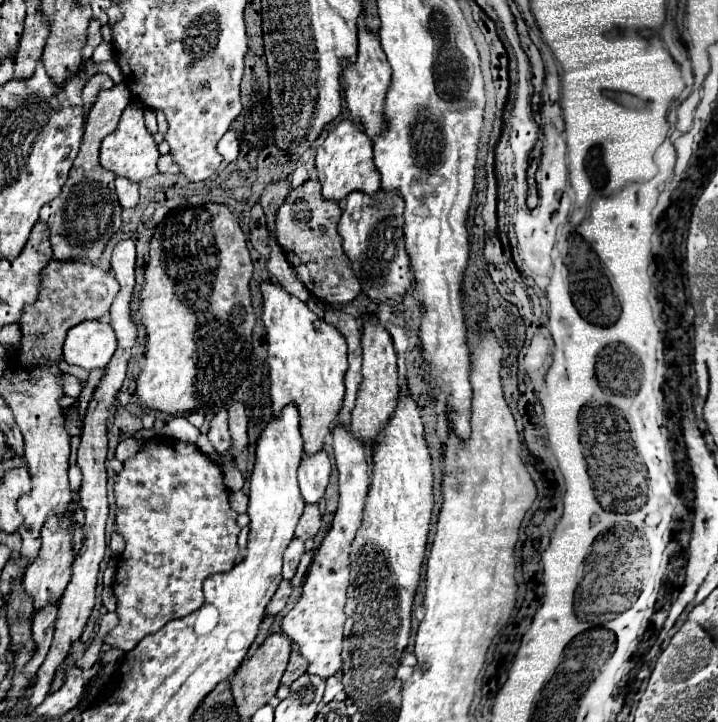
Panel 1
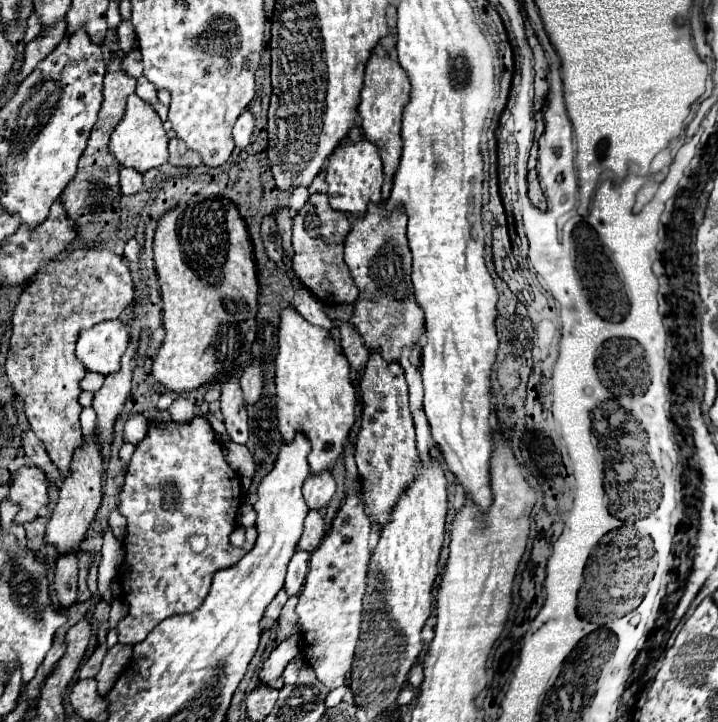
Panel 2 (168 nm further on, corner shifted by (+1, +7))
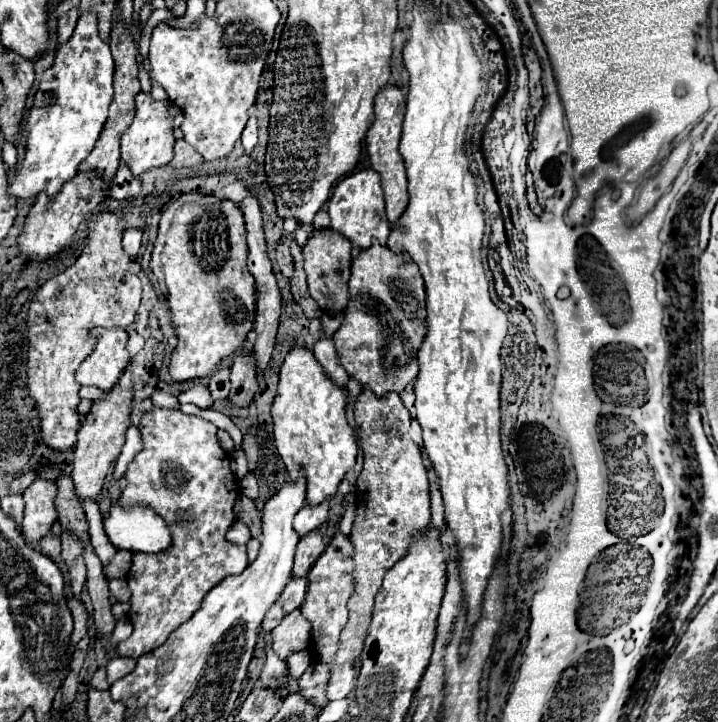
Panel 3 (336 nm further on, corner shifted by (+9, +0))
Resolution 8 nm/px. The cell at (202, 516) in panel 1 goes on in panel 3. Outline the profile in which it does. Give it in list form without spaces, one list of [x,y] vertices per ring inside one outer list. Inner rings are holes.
[[[152,406],[152,410],[142,416],[138,430],[142,434],[144,448],[128,464],[128,470],[124,474],[126,488],[122,490],[120,504],[122,506],[132,506],[134,502],[150,504],[168,522],[174,534],[174,542],[170,550],[164,550],[162,554],[134,554],[132,558],[132,566],[128,570],[126,580],[132,590],[130,598],[132,608],[128,618],[134,626],[134,632],[128,640],[118,644],[118,654],[128,658],[140,658],[162,646],[168,640],[168,636],[200,608],[204,596],[216,584],[220,584],[222,578],[242,574],[244,568],[248,566],[246,546],[236,546],[226,540],[226,532],[234,524],[232,508],[240,494],[240,488],[238,478],[230,470],[230,456],[218,444],[216,438],[218,428],[200,416],[188,416],[182,414],[180,410],[164,410],[160,406]],[[192,538],[202,542],[202,554],[196,556],[194,560],[186,556],[186,542]]]

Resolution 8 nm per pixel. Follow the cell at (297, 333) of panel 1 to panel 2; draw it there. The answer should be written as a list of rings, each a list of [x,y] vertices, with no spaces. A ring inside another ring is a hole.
[[[294,307],[280,309],[276,415],[282,439],[292,439],[294,431],[302,431],[310,439],[312,451],[308,463],[312,473],[332,469],[356,421],[356,391],[352,387],[346,355],[324,327],[308,323]]]

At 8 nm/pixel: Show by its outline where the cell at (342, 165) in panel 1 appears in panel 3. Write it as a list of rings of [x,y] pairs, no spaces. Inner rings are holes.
[[[372,168],[354,172],[336,184],[332,198],[328,202],[328,214],[332,218],[332,230],[336,230],[344,238],[348,238],[352,242],[352,246],[356,246],[358,250],[370,248],[372,238],[378,238],[380,244],[386,246],[386,240],[390,234],[390,222],[386,218],[384,192],[380,188],[380,178]]]

